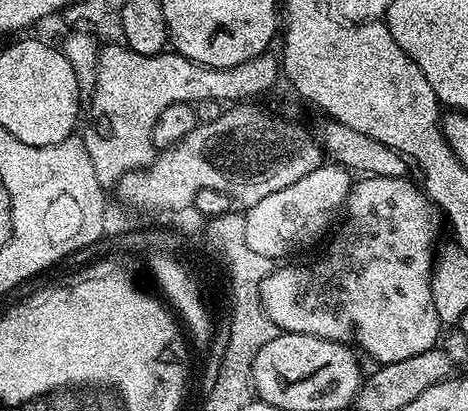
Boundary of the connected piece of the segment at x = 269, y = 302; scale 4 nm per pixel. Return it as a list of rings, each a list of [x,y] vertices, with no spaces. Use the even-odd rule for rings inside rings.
[[[364,176],[362,179],[356,180],[351,186],[351,193],[347,197],[347,204],[345,206],[345,214],[347,213],[347,218],[343,221],[343,226],[339,229],[339,234],[331,241],[331,253],[327,253],[324,257],[319,257],[316,261],[311,261],[308,265],[287,265],[291,263],[283,263],[280,267],[272,268],[271,274],[265,278],[261,283],[259,290],[261,291],[263,310],[269,315],[269,319],[273,324],[275,324],[276,330],[285,333],[304,333],[305,335],[317,335],[321,339],[329,339],[330,341],[342,341],[352,347],[358,347],[364,349],[369,356],[375,360],[375,363],[379,365],[388,365],[389,363],[401,363],[401,359],[409,359],[413,355],[421,355],[421,351],[429,351],[430,349],[436,348],[437,342],[435,341],[439,337],[439,332],[441,332],[441,326],[439,320],[437,319],[437,307],[433,307],[433,291],[431,290],[431,270],[437,260],[437,245],[435,249],[435,232],[439,229],[439,221],[441,225],[441,214],[438,209],[435,208],[435,204],[430,201],[426,193],[423,192],[422,188],[414,180],[408,179],[407,177],[368,177]]]

